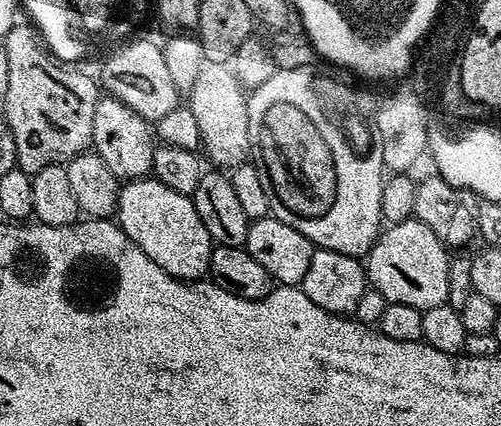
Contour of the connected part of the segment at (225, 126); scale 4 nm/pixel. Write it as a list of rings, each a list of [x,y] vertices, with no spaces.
[[[209,60],[198,70],[194,86],[186,94],[186,107],[198,121],[200,148],[208,155],[207,163],[220,170],[231,170],[249,159],[250,118],[248,117],[248,96],[236,81],[236,75],[227,63]]]

